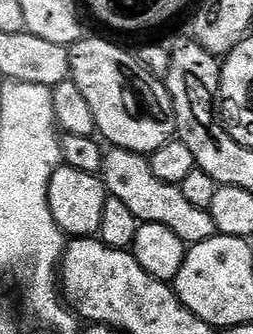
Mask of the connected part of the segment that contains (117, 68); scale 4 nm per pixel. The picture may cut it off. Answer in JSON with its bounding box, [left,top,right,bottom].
[69,37,175,157]

